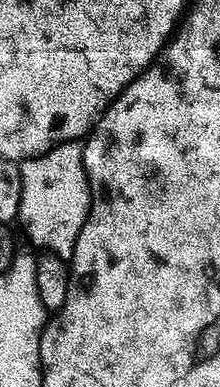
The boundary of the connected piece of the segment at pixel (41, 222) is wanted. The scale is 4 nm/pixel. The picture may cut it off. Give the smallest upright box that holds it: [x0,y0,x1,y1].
[17,141,90,258]

